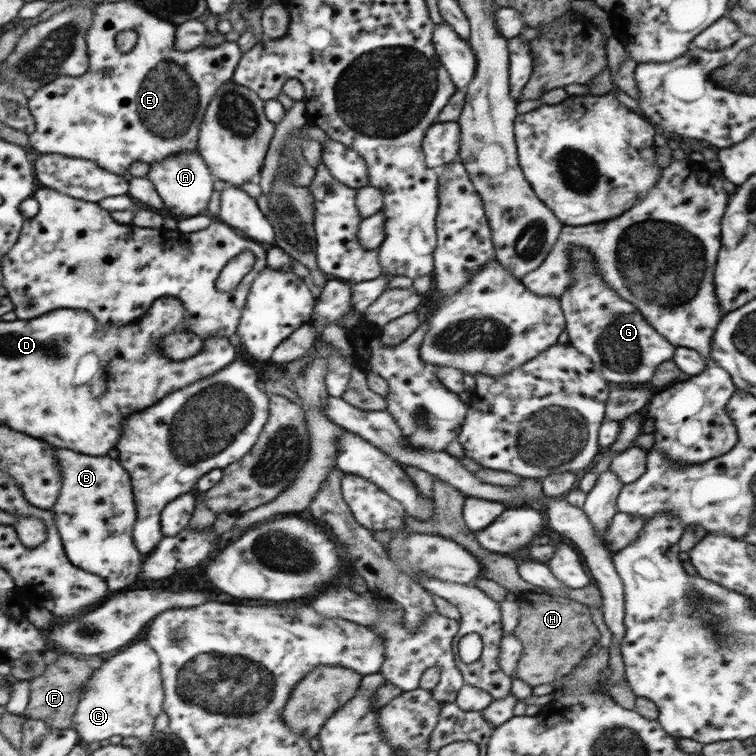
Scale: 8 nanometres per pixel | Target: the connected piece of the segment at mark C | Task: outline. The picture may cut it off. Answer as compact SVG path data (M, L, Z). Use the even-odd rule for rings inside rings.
M144 638L130 645L130 648L116 653L104 663L98 664L93 671L91 679L86 683L81 694L78 710L74 714L72 728L79 733L80 742L83 744L102 742L110 736L136 736L142 741L154 734L154 721L163 710L164 687L161 681L159 655L154 649L144 642Z

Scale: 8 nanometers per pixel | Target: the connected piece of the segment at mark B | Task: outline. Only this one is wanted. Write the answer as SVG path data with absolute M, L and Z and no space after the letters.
M58 449L58 459L63 473L63 488L51 510L56 514L56 526L59 526L66 558L78 569L105 578L107 584L112 584L110 590L130 590L132 582L140 578L146 555L141 553L133 542L133 526L138 512L128 471L119 463L119 459L112 459L108 455L90 456L68 449Z

